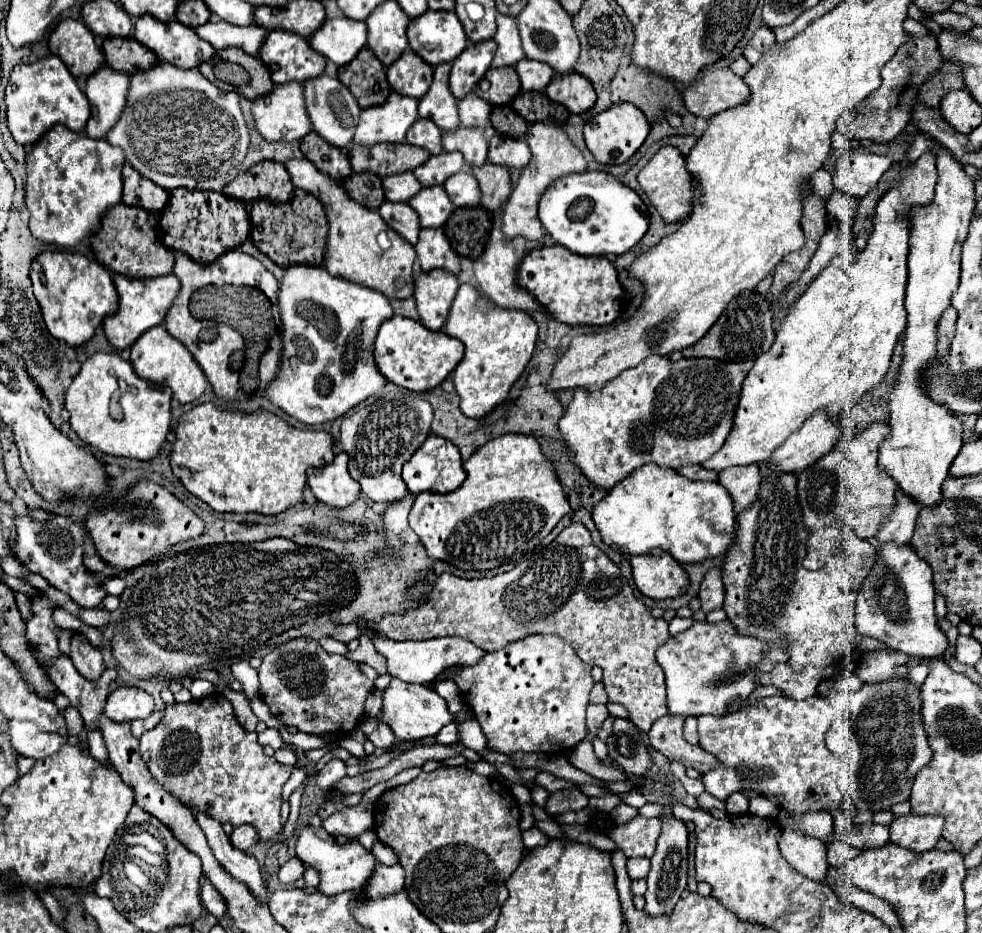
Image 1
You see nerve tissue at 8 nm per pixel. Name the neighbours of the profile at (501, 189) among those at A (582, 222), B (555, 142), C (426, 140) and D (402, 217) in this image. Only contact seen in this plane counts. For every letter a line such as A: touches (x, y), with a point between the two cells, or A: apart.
A: apart
B: touches (508, 196)
C: apart
D: apart

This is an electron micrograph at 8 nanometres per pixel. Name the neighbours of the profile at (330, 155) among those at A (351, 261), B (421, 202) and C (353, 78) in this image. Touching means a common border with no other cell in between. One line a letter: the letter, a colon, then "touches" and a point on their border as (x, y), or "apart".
A: touches (321, 170)
B: apart
C: apart

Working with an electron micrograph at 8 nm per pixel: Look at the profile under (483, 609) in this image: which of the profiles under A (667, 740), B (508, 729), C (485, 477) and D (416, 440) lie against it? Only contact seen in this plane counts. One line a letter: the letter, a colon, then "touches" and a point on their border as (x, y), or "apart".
A: touches (655, 720)
B: touches (546, 633)
C: touches (526, 556)
D: apart

